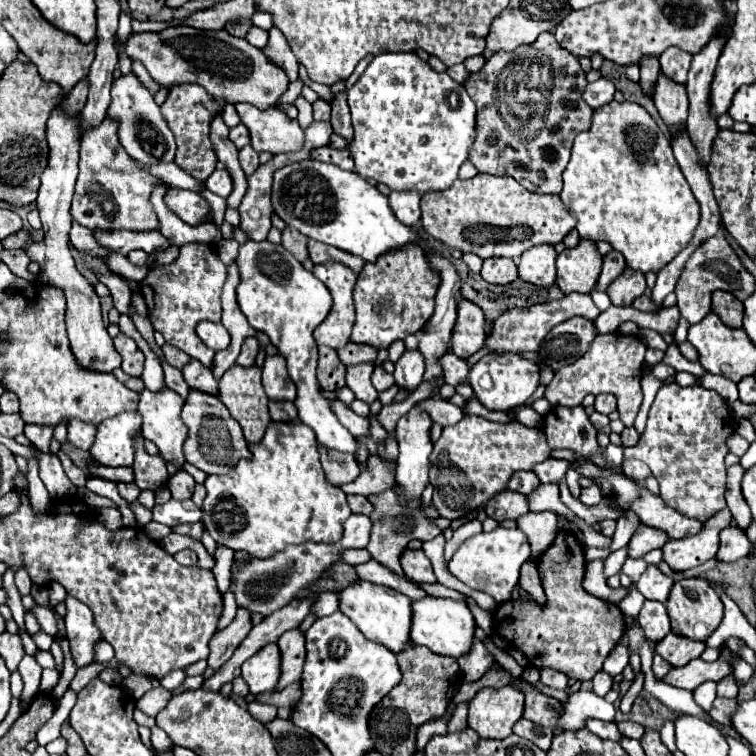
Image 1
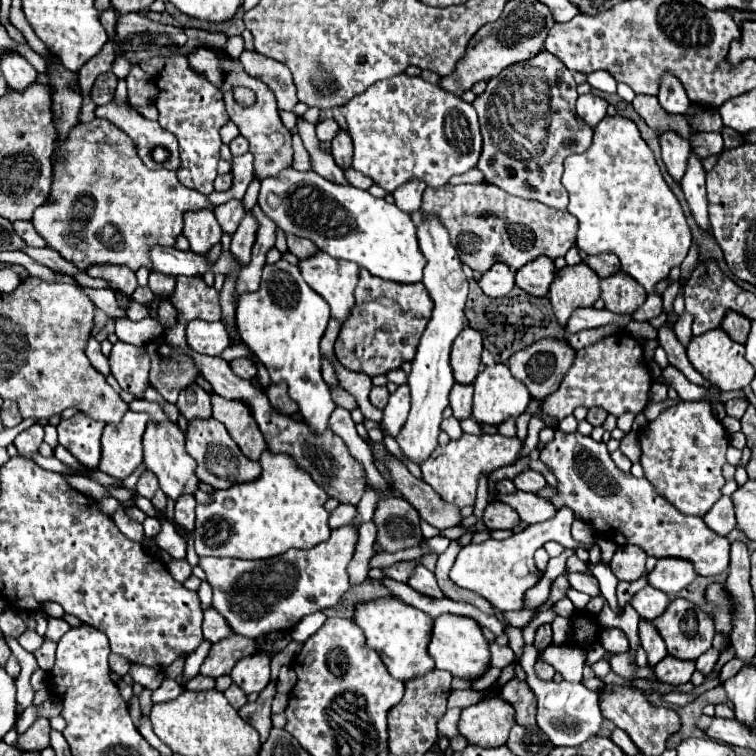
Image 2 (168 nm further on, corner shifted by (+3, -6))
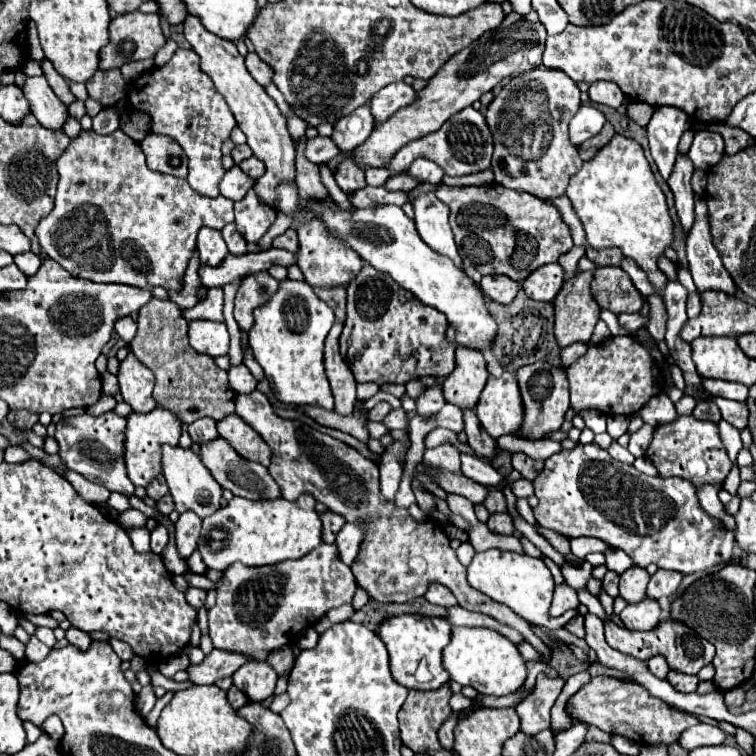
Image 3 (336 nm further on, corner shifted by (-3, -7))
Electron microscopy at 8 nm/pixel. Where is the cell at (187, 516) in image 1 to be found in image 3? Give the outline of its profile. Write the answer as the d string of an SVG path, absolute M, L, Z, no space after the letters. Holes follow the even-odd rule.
M157 524L157 526L151 530L151 550L153 550L155 554L161 554L163 548L165 548L165 544L167 544L167 540L169 540L167 530L165 530L161 524Z

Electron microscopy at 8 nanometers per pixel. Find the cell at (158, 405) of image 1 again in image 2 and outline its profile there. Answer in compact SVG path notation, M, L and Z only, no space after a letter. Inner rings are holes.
M133 399L129 403L129 409L131 411L143 411L143 413L149 413L153 417L153 423L149 423L149 427L143 435L143 451L145 451L145 467L157 475L161 491L173 501L177 501L185 493L193 495L199 489L199 479L195 475L197 463L185 451L185 435L179 431L179 427L175 423L171 423L167 419L167 415L163 413L163 409L157 403L151 403L145 399L141 399L141 401Z

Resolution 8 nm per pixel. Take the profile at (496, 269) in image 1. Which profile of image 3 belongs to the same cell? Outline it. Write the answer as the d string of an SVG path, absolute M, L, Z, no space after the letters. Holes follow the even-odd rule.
M483 276L479 286L487 296L491 296L499 304L509 304L519 292L519 284L509 276Z

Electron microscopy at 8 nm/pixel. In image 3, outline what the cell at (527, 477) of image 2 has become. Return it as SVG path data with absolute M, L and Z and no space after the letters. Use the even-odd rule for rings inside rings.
M521 478L521 480L515 480L513 484L511 484L511 490L513 490L513 494L517 496L517 498L529 498L529 496L533 496L533 482L531 480L525 480L525 478Z

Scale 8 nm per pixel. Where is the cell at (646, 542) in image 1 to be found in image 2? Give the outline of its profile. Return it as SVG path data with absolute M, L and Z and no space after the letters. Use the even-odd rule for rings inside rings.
M619 547L611 561L611 571L619 581L637 581L645 575L647 555L639 547Z

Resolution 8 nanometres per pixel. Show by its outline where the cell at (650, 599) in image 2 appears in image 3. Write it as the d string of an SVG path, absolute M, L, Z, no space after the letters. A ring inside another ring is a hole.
M643 598L637 604L629 604L619 618L629 630L653 630L661 620L661 606L657 600Z

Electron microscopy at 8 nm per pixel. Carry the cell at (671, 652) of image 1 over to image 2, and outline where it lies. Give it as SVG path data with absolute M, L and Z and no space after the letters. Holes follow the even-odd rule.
M667 655L655 669L655 675L669 685L683 685L691 681L691 675L695 671L695 663L681 663L681 659L673 659Z

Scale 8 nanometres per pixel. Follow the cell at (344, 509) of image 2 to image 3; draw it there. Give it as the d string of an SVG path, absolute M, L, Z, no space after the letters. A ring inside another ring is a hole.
M325 512L321 514L321 520L323 520L323 540L331 544L337 538L337 532L343 528L345 518L335 512Z

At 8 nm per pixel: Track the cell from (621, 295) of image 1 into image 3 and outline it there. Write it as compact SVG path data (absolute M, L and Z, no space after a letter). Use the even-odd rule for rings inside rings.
M597 268L591 292L601 308L607 308L615 314L639 312L643 308L643 296L631 284L631 278L623 272L623 268Z

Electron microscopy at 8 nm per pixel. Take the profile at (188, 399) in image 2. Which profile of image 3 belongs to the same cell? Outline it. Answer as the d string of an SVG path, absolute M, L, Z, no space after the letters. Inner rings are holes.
M195 420L195 424L189 424L187 426L189 430L189 436L197 442L197 444L203 444L203 442L209 442L217 436L217 428L215 428L215 420Z

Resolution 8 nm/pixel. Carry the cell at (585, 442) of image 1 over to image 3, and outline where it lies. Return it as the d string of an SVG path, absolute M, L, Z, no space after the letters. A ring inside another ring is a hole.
M579 442L573 450L561 450L547 458L533 484L539 498L533 514L543 528L567 538L595 536L611 548L627 552L643 568L653 562L659 568L691 574L723 568L735 556L733 532L703 512L695 488L687 480L645 476L633 466L613 460L595 442Z

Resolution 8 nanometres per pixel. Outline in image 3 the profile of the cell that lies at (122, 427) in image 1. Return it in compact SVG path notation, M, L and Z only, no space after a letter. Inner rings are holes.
M157 406L155 410L147 414L137 414L133 412L127 416L127 428L125 428L125 466L127 466L127 476L135 486L147 486L149 480L153 480L161 472L161 444L177 444L181 436L181 420Z

